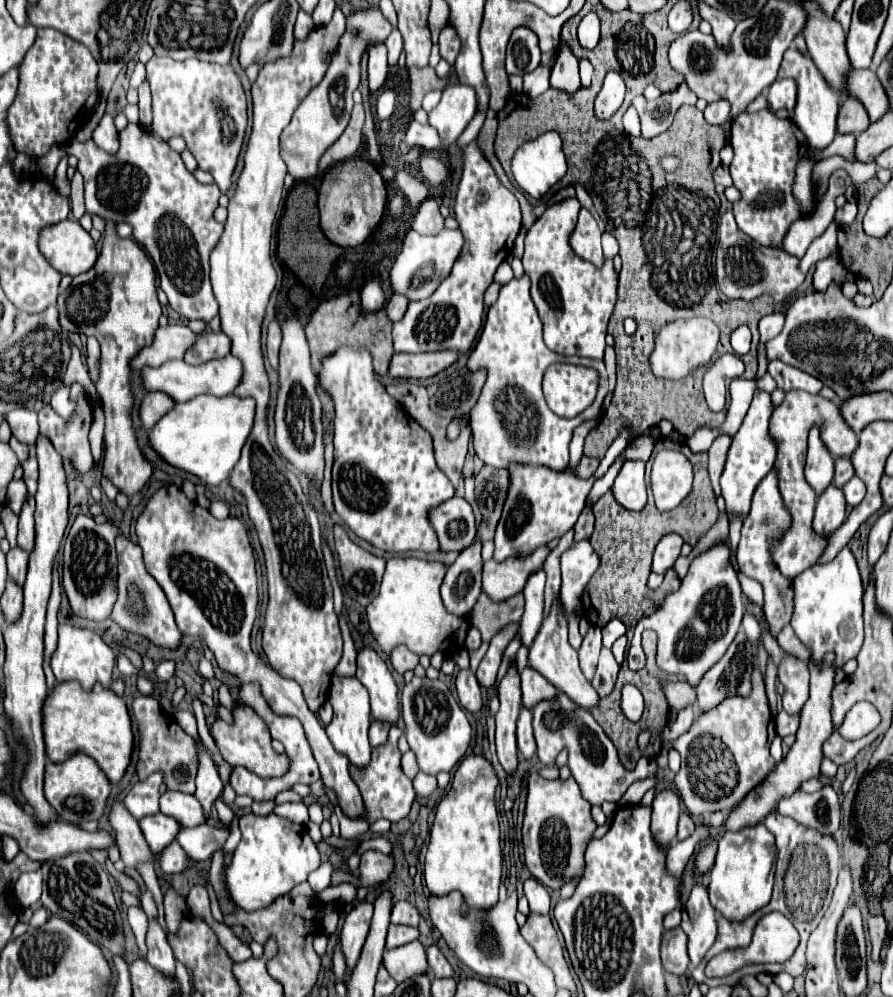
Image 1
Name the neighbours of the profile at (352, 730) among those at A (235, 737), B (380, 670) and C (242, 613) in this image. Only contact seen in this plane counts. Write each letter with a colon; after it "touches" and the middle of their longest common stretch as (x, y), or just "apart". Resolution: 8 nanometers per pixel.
A: apart
B: touches (366, 694)
C: touches (334, 747)

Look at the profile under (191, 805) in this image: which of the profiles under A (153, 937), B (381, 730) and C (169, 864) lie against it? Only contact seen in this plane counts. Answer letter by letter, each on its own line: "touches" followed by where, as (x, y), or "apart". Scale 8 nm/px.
A: apart
B: apart
C: apart

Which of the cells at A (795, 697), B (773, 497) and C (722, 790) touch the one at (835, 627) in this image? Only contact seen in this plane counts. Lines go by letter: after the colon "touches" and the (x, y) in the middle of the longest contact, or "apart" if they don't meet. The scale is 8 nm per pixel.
A: touches (792, 655)
B: touches (790, 613)
C: touches (761, 634)

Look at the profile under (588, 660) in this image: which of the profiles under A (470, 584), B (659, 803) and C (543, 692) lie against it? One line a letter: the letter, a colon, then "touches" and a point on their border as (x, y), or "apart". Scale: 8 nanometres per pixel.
A: apart
B: apart
C: apart

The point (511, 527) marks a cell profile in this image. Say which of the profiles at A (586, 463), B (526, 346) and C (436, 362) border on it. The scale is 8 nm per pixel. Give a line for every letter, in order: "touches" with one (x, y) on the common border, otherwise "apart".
A: touches (580, 477)
B: touches (528, 464)
C: apart

